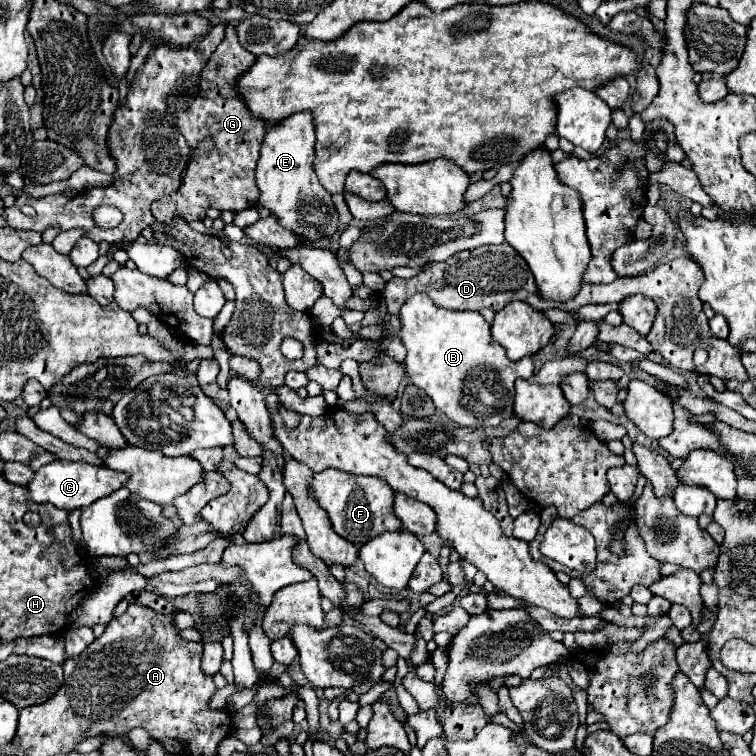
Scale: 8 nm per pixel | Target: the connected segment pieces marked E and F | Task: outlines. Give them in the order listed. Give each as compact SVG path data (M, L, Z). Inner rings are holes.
M310 112L292 114L280 124L270 124L260 148L256 166L256 184L260 188L260 206L268 208L284 228L300 234L300 208L334 208L330 194L318 182L312 170L314 158L314 116Z
M328 468L314 474L312 488L320 506L326 508L334 530L356 546L366 544L366 540L378 536L380 532L394 532L402 528L402 522L394 514L394 490L380 478L356 476L336 468Z

